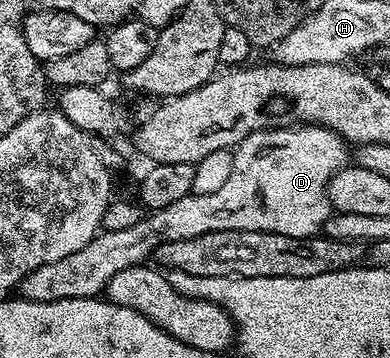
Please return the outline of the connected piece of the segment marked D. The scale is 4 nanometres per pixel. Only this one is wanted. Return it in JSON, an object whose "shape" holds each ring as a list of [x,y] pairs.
{"shape":[[[300,124],[297,126],[283,126],[281,128],[262,128],[259,132],[248,134],[248,138],[244,138],[233,149],[234,161],[232,162],[232,175],[226,179],[224,186],[220,186],[220,190],[215,190],[212,194],[196,194],[191,192],[189,196],[171,202],[169,206],[157,209],[153,213],[154,220],[145,218],[136,226],[131,226],[126,230],[101,231],[97,236],[92,238],[92,242],[88,242],[88,246],[84,246],[84,250],[76,250],[76,254],[68,254],[68,258],[60,258],[60,262],[48,262],[48,266],[40,266],[40,270],[34,270],[32,274],[28,274],[22,279],[20,285],[21,299],[31,300],[32,302],[56,302],[64,298],[88,298],[89,296],[101,297],[105,293],[108,282],[112,282],[112,278],[116,278],[116,274],[120,274],[120,270],[128,270],[137,264],[146,264],[154,255],[154,249],[158,247],[162,241],[176,242],[180,238],[196,238],[200,234],[212,234],[220,230],[256,230],[257,232],[271,232],[272,234],[288,234],[288,238],[308,238],[309,236],[319,235],[325,229],[328,218],[332,215],[330,207],[330,180],[342,168],[348,164],[348,144],[342,137],[338,136],[328,128],[322,128],[319,124]]]}

